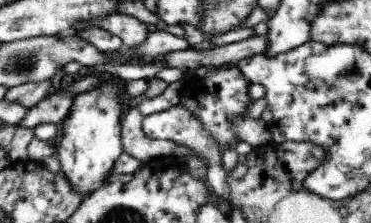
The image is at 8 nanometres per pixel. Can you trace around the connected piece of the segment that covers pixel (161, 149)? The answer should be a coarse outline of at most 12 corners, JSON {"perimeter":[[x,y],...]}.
{"perimeter":[[132,103],[121,121],[122,150],[147,163],[200,155],[173,140],[149,140]]}

